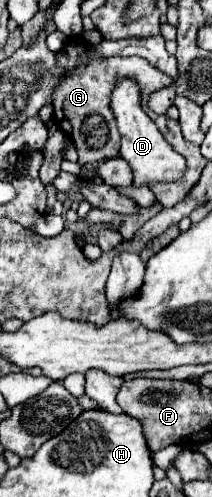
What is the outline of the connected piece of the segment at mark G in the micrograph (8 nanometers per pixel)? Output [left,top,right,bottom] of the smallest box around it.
[54,38,172,166]

